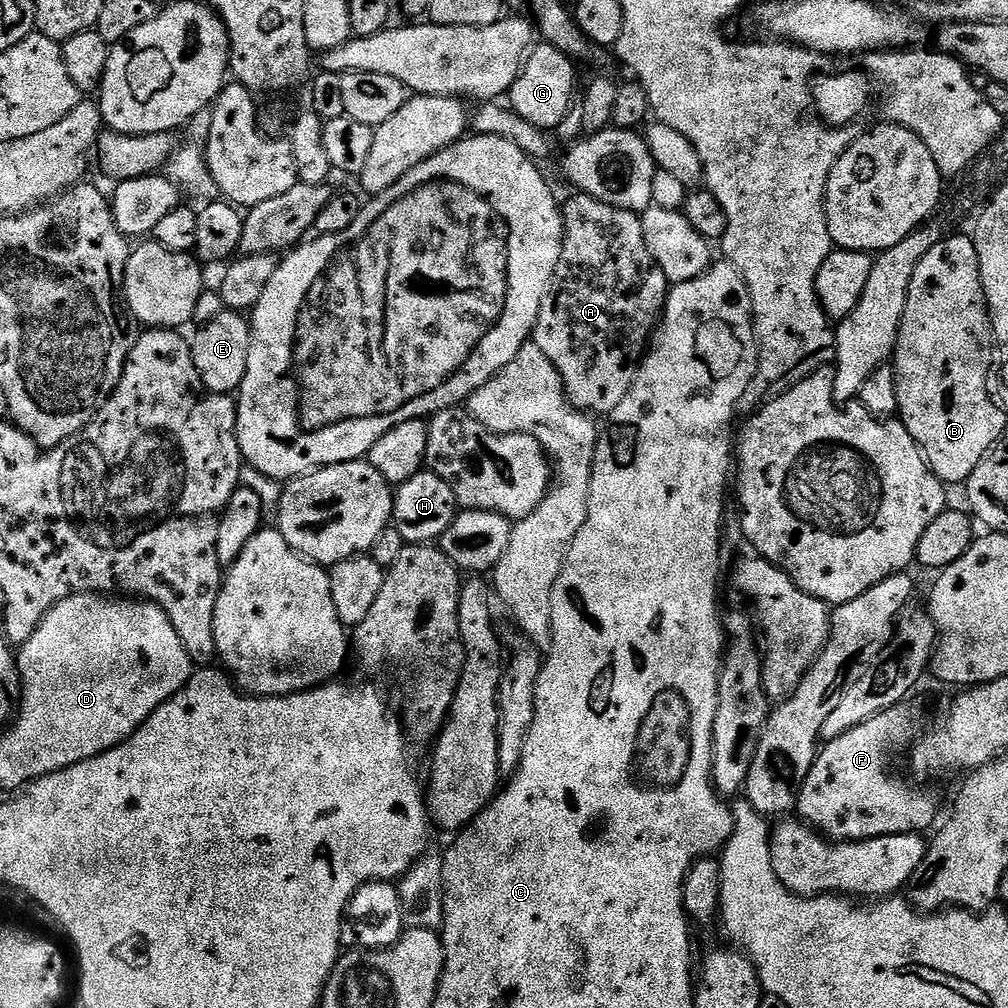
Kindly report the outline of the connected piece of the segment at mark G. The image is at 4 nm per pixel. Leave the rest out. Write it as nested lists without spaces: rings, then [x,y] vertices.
[[[537,43],[524,57],[524,66],[510,93],[510,107],[535,128],[554,130],[572,109],[576,92],[576,68],[572,57],[554,46]]]

